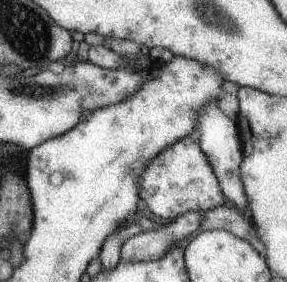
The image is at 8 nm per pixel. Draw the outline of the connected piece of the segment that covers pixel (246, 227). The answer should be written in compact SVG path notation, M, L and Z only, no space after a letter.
M225 202L222 206L216 206L215 209L207 210L206 213L201 214L200 227L193 235L197 235L201 230L212 229L225 230L238 238L242 238L251 229L254 229L254 223L246 211L238 210L235 206Z

